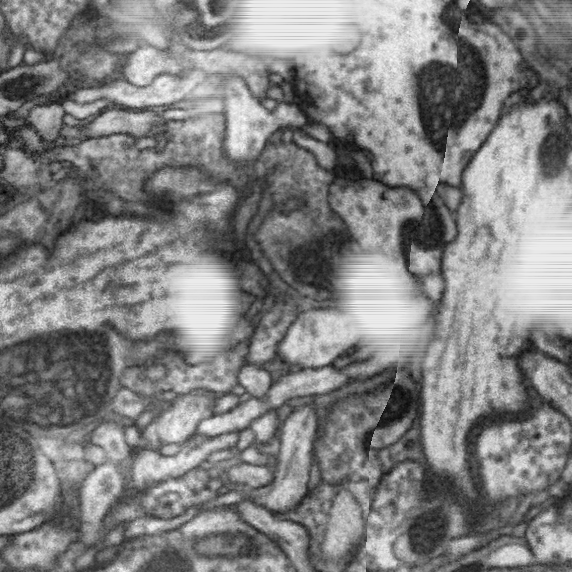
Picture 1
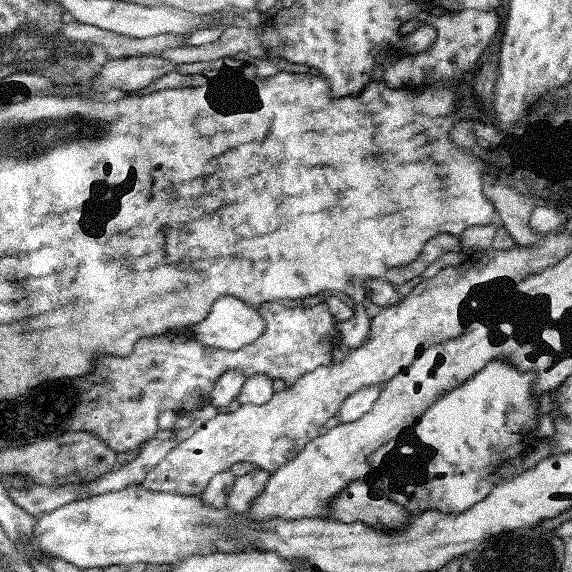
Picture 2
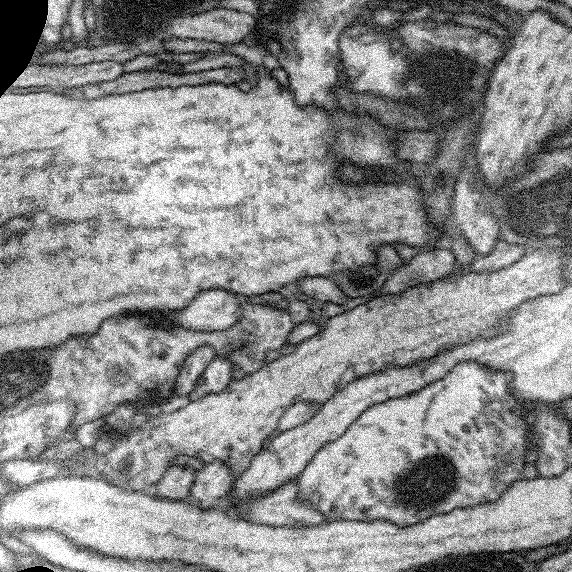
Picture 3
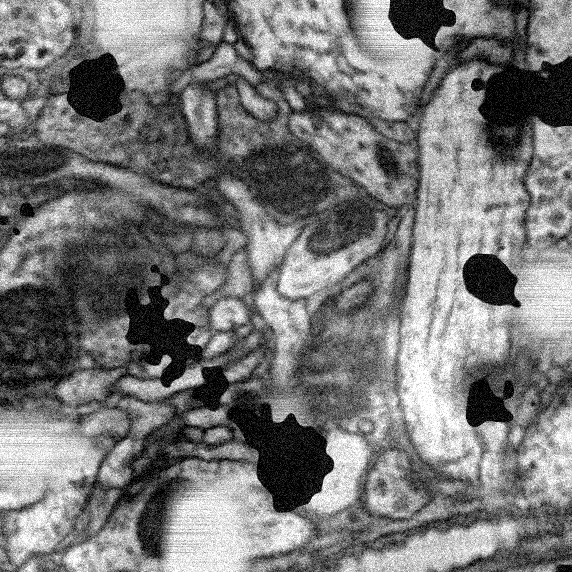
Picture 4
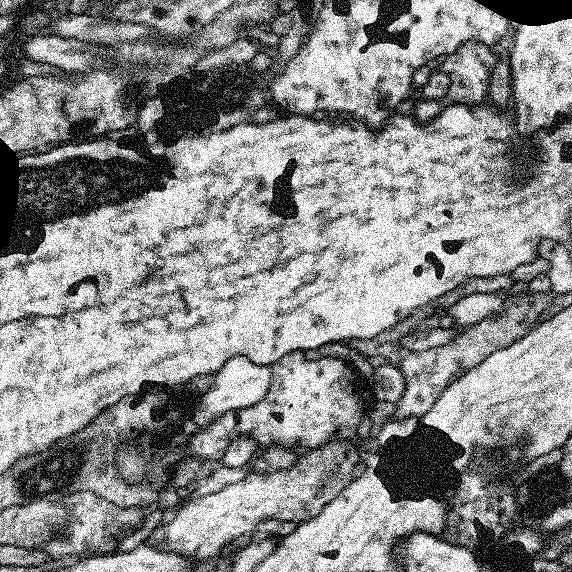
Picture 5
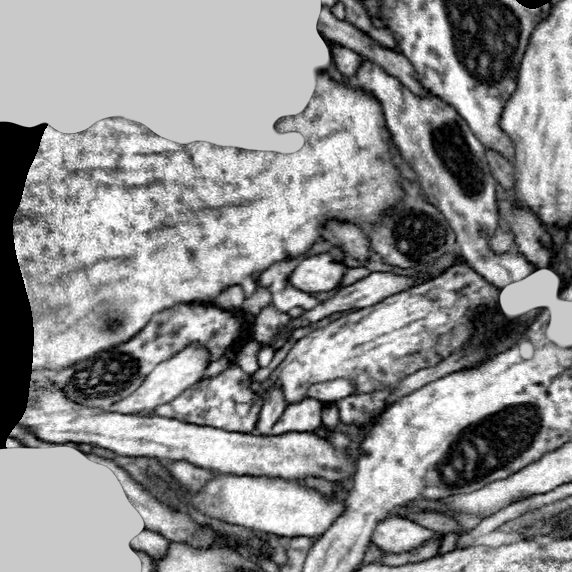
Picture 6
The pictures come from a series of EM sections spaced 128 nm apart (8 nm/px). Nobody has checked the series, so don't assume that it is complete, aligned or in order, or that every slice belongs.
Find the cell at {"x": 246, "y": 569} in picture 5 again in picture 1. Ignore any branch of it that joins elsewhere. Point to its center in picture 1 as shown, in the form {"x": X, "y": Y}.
{"x": 297, "y": 435}

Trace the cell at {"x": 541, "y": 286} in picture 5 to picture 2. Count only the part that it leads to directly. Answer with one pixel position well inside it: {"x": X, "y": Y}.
{"x": 502, "y": 241}

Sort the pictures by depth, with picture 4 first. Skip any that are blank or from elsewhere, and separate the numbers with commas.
4, 1, 6, 3, 2, 5

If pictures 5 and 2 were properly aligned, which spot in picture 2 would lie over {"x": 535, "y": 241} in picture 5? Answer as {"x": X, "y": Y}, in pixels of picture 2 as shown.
{"x": 507, "y": 199}

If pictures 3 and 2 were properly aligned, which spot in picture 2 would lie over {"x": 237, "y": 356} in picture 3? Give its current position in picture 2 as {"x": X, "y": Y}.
{"x": 274, "y": 362}

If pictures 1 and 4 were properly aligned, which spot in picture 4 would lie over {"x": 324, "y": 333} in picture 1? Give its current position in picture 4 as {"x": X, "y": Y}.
{"x": 315, "y": 259}

